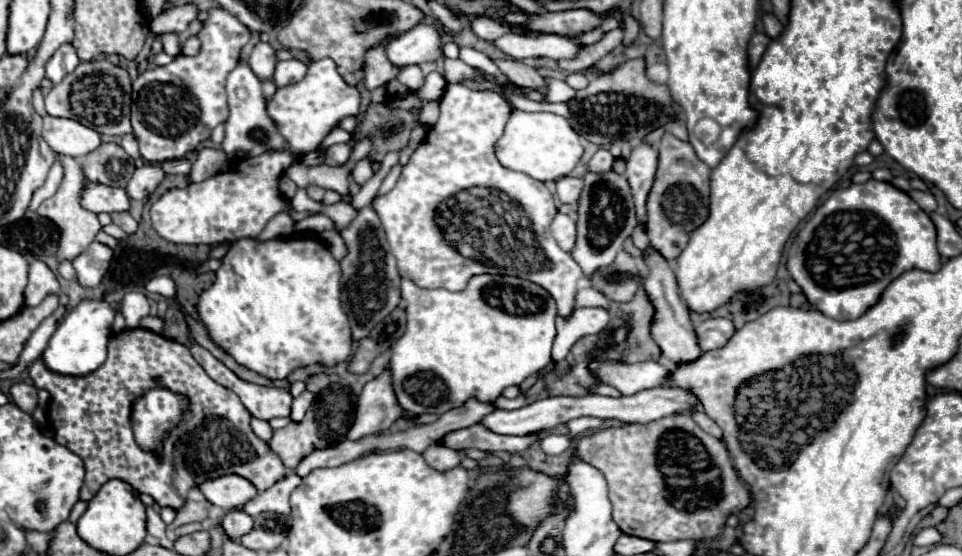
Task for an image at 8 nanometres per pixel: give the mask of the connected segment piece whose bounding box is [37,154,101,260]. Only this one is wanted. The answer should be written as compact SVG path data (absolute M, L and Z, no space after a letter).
M57 154L57 160L61 162L61 166L63 166L63 170L65 170L63 182L61 182L57 194L51 196L51 198L47 198L47 200L39 206L37 214L39 214L39 216L47 216L49 220L53 220L53 222L61 228L61 236L63 236L63 238L59 240L57 258L59 258L59 260L63 260L63 258L65 258L65 260L73 260L73 256L79 256L79 254L95 240L97 232L101 230L101 224L99 224L97 214L93 214L93 212L89 212L89 210L85 210L85 208L81 206L81 194L83 194L83 188L85 188L85 172L83 172L79 160L75 160L73 156L65 156L65 154Z

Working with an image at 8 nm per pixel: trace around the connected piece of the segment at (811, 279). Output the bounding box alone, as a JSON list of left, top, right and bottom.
[787,180,941,320]

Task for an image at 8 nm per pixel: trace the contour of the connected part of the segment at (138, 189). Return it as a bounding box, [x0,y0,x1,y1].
[127,164,165,200]

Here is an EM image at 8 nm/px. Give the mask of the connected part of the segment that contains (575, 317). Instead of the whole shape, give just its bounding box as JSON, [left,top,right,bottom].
[553,308,609,360]

